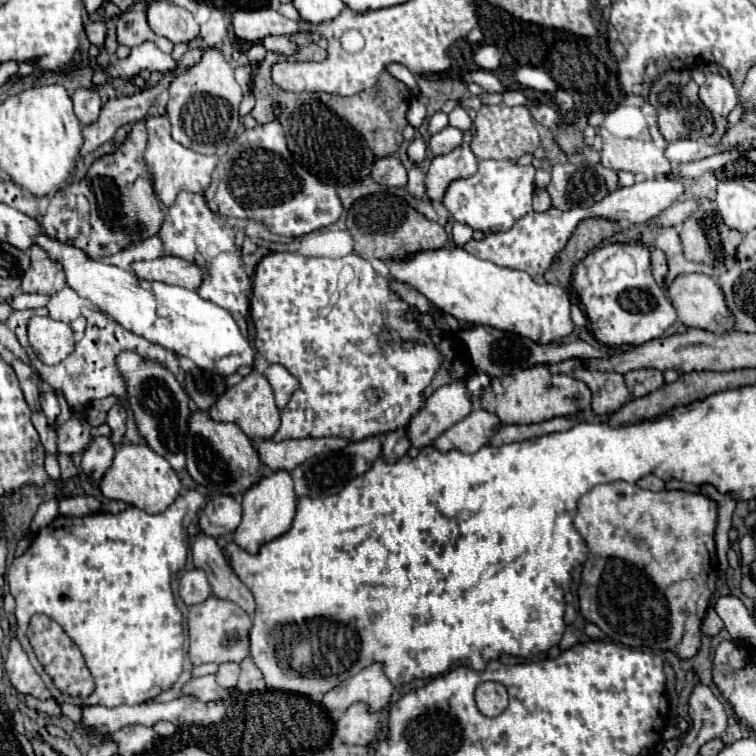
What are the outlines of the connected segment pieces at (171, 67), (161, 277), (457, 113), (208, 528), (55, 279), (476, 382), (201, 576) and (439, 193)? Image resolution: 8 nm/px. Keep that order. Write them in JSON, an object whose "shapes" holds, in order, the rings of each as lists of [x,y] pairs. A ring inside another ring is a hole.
{"shapes":[[[[145,41],[137,47],[131,49],[131,55],[127,59],[117,59],[107,67],[107,73],[97,71],[93,75],[93,83],[101,85],[105,83],[109,77],[133,77],[139,75],[141,69],[149,69],[149,71],[159,71],[159,73],[171,73],[177,69],[177,61],[171,55],[165,55],[155,43]]],[[[159,257],[151,261],[135,261],[133,271],[147,281],[163,281],[167,285],[179,285],[185,289],[199,289],[201,281],[205,279],[205,273],[197,269],[197,265],[189,261],[181,261],[181,257]]],[[[457,105],[457,107],[449,113],[449,125],[457,127],[457,129],[461,129],[461,131],[467,131],[467,129],[471,129],[471,119],[469,119],[467,111]]],[[[231,495],[213,497],[199,517],[201,531],[215,539],[231,535],[239,523],[241,523],[241,503]]],[[[31,245],[29,255],[31,255],[31,265],[23,275],[25,293],[51,295],[67,285],[59,263],[53,261],[49,253],[45,253],[45,249],[41,249],[39,245]]],[[[477,371],[477,373],[467,381],[467,387],[469,387],[469,393],[471,393],[471,399],[473,399],[473,401],[479,401],[481,389],[487,387],[489,381],[491,381],[491,377],[485,375],[485,373],[481,373],[481,371]]],[[[193,569],[193,571],[185,571],[181,581],[179,581],[179,597],[185,601],[187,607],[199,605],[201,601],[209,599],[213,595],[213,589],[207,581],[205,571],[201,569]]],[[[471,131],[464,133],[463,145],[453,149],[447,155],[439,155],[431,161],[427,171],[427,197],[431,201],[441,201],[447,185],[453,179],[469,177],[477,171],[477,157],[470,148]]]]}

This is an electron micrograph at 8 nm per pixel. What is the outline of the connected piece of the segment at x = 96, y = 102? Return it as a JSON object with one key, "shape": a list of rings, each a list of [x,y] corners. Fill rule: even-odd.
{"shape":[[[85,87],[77,89],[71,99],[73,99],[75,115],[83,125],[97,121],[99,111],[101,111],[101,97],[93,87],[91,89],[85,89]]]}

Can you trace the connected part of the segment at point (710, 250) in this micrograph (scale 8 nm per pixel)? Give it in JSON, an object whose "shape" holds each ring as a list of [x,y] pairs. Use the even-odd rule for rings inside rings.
{"shape":[[[693,211],[681,229],[683,255],[689,261],[721,267],[733,261],[743,235],[727,227],[715,211]]]}

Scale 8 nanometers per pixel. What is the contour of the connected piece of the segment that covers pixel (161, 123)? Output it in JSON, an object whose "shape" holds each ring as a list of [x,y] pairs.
{"shape":[[[149,117],[145,119],[147,125],[147,149],[145,149],[145,163],[153,171],[153,187],[157,197],[171,207],[175,203],[175,197],[179,191],[191,191],[191,193],[203,193],[211,183],[211,173],[219,161],[217,155],[201,155],[195,153],[181,143],[175,143],[171,137],[171,123],[167,117]]]}

